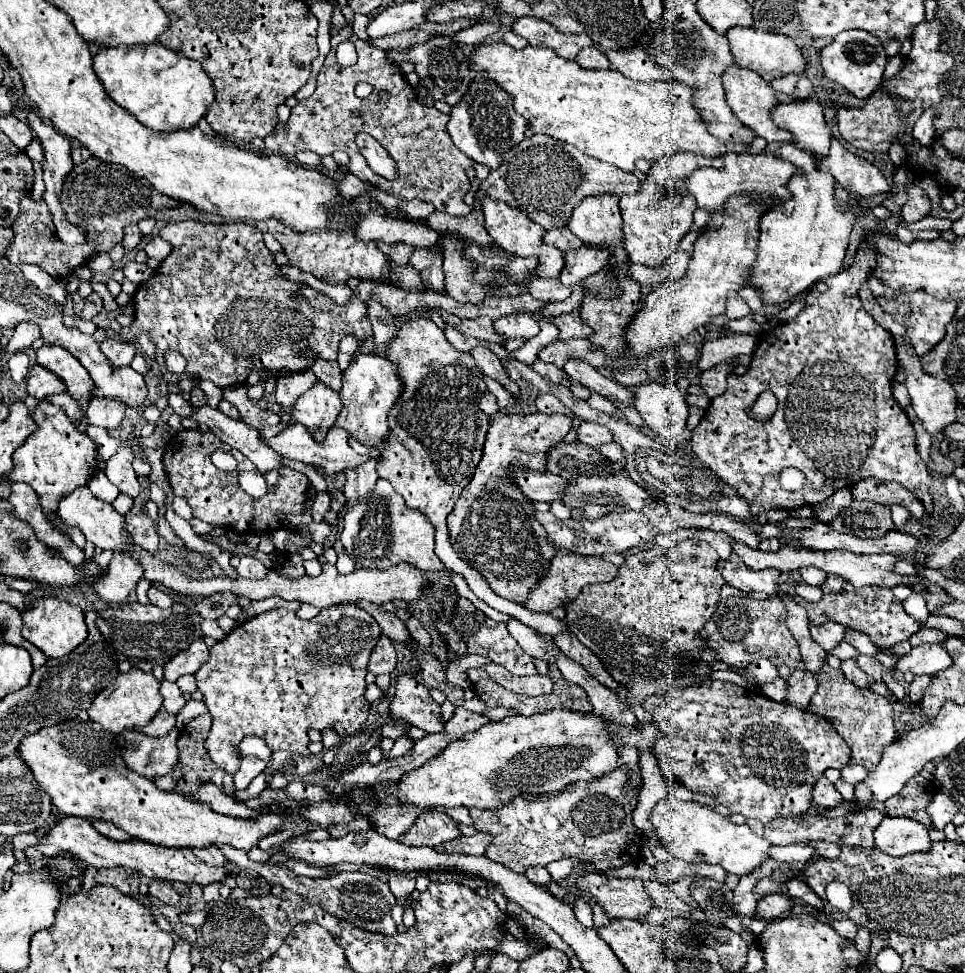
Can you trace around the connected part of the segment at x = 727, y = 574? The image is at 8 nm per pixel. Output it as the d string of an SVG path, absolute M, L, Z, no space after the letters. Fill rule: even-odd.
M732 554L730 560L720 560L718 568L730 586L750 594L752 598L770 600L778 596L780 570L750 570L736 554Z

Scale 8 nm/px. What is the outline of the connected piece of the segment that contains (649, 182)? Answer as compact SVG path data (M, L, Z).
M672 154L658 158L652 162L642 190L634 196L620 198L620 214L624 220L624 248L630 262L656 268L676 252L678 242L692 228L692 214L698 206L694 206L694 198L678 198L678 194L674 194L670 186L674 186L678 178L686 178L686 174L690 174L698 166L722 166L722 158L702 158L694 154Z

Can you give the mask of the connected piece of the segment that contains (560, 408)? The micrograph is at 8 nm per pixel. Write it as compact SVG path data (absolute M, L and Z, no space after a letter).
M538 394L538 398L536 398L536 406L538 406L538 410L540 410L542 414L548 414L548 416L552 416L552 414L564 414L564 416L576 418L574 412L568 410L568 408L566 408L558 398L556 398L556 396Z

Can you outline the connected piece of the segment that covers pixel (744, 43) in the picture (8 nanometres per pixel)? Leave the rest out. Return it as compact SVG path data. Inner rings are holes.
M734 28L730 32L726 32L728 40L730 40L730 52L734 56L734 62L738 62L738 66L742 68L750 68L754 72L758 72L768 84L774 78L786 76L790 72L802 74L806 60L800 52L800 48L784 34L776 34L776 32L766 32L766 30L754 30L754 28Z

